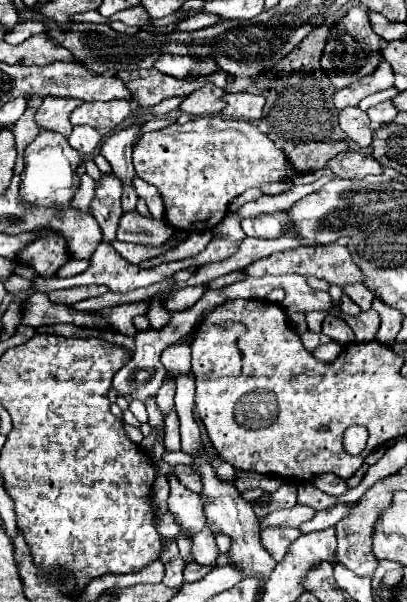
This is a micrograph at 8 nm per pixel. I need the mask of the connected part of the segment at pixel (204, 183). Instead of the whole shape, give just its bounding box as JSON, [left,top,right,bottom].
[134,116,286,232]

